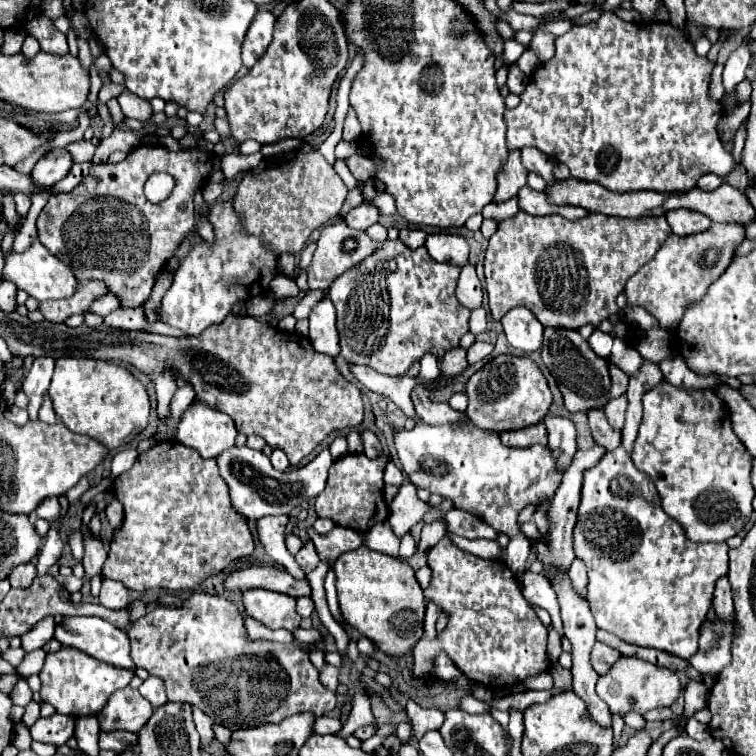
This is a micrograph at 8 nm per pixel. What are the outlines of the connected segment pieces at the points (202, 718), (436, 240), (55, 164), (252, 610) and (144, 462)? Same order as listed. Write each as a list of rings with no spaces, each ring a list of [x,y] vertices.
[[[193,707],[193,723],[195,723],[195,727],[197,727],[199,735],[201,735],[201,743],[211,743],[215,739],[213,729],[211,729],[213,721],[197,707]]]
[[[445,233],[427,235],[425,249],[437,263],[463,267],[469,261],[469,245],[461,235],[445,235]]]
[[[53,149],[37,161],[37,165],[31,171],[31,181],[37,187],[51,187],[69,173],[71,165],[73,161],[67,149]]]
[[[249,589],[249,591],[243,591],[241,601],[245,605],[245,611],[269,629],[293,631],[301,623],[301,617],[295,611],[293,597],[273,593],[267,589]]]
[[[177,441],[157,443],[147,453],[141,453],[129,471],[115,477],[113,495],[125,509],[125,521],[113,533],[103,577],[121,581],[131,591],[189,591],[207,577],[227,569],[233,561],[253,555],[255,541],[247,527],[247,519],[233,507],[229,487],[219,475],[217,463],[213,463],[213,459],[203,459],[197,451]]]

